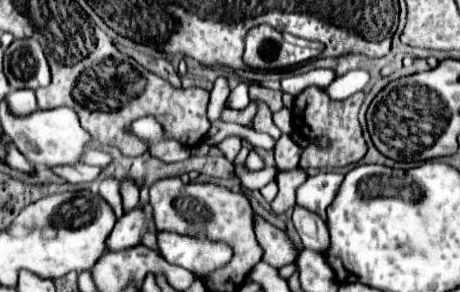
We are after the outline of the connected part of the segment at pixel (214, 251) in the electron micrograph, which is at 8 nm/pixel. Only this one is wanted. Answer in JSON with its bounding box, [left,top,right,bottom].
[158,232,232,276]

